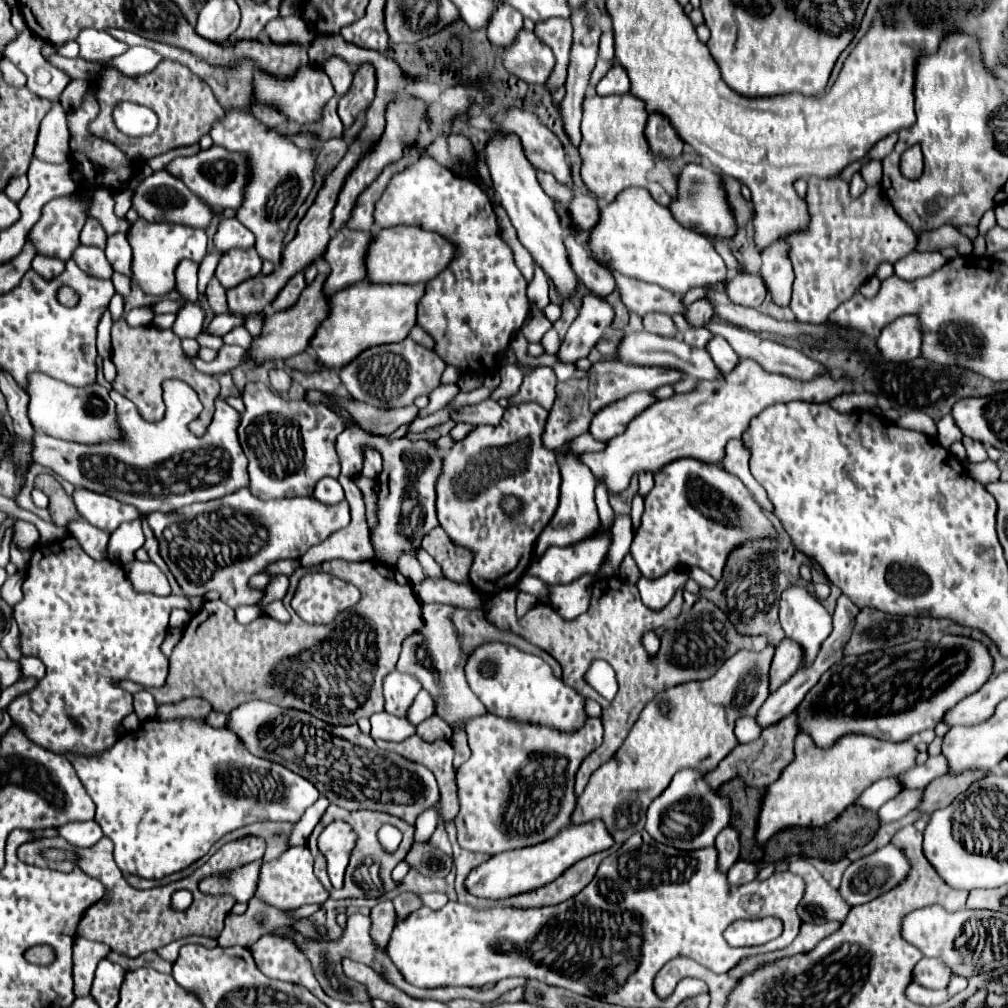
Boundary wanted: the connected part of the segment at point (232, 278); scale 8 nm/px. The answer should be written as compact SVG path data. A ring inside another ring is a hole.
M230 249L220 255L214 275L224 289L230 289L250 277L256 277L260 273L260 267L262 259L254 249Z

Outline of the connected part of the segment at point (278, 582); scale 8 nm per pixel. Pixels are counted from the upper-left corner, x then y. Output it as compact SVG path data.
M274 575L274 577L270 579L270 583L266 585L266 589L264 589L264 597L258 601L260 611L266 613L268 603L272 603L272 601L276 601L276 599L282 599L284 593L286 593L286 589L288 589L288 577L286 577L286 575Z

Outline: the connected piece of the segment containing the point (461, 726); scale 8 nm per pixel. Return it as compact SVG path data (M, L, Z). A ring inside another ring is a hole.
M428 603L422 607L422 619L424 619L424 629L404 641L402 653L396 663L396 671L416 677L422 683L422 687L430 693L430 697L434 701L434 713L452 727L452 737L448 741L452 743L452 747L456 751L454 765L458 767L464 761L468 761L468 757L470 757L466 725L474 717L486 715L484 705L470 691L470 687L464 679L464 663L466 663L470 651L484 641L506 641L506 643L520 647L522 651L528 651L528 653L542 657L552 667L552 671L560 669L560 665L546 651L528 643L524 637L520 637L508 629L498 629L494 623L490 623L486 619L486 613L482 609L470 611L470 609L460 609L460 607L454 609L452 605Z

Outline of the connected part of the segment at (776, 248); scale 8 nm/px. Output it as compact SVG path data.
M776 241L770 247L766 247L762 253L762 269L760 277L772 295L772 301L778 307L788 307L790 305L790 295L792 295L792 265L786 257L786 245L784 241Z

